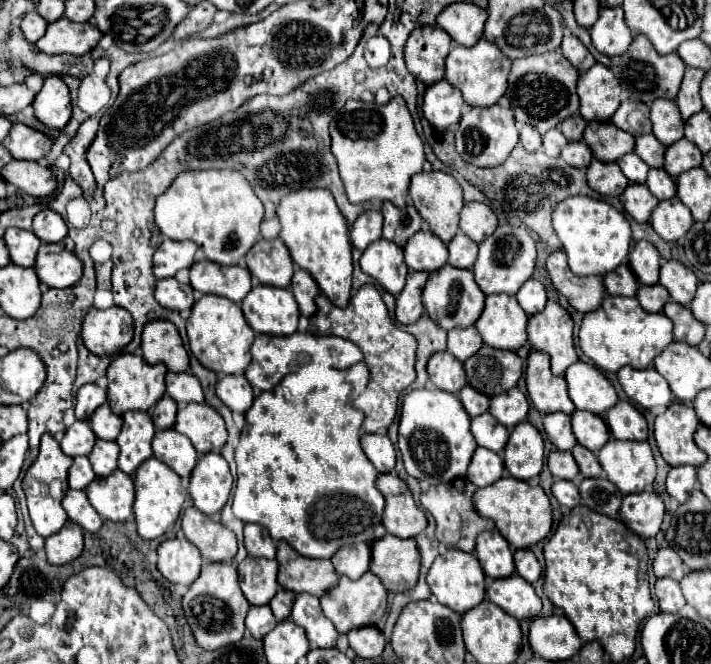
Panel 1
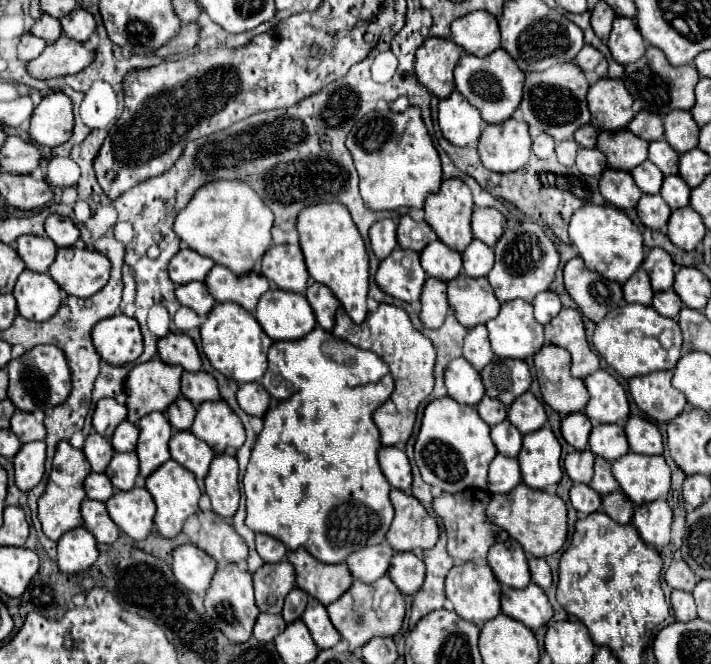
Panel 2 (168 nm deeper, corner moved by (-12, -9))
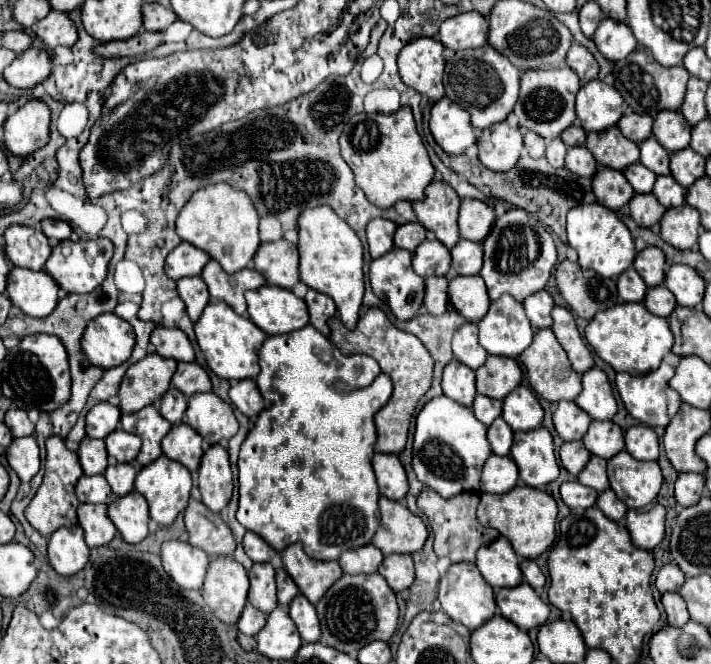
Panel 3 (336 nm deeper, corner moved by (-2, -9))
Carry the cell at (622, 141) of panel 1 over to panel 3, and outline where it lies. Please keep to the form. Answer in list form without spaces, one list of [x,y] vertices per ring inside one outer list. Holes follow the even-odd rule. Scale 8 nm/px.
[[[618,126],[608,128],[606,132],[590,132],[586,148],[594,154],[596,162],[614,170],[624,170],[640,158],[638,144],[622,136]]]

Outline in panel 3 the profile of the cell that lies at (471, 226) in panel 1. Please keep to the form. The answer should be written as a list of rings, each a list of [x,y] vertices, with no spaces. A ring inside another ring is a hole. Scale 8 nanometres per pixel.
[[[464,198],[460,204],[460,218],[458,218],[460,236],[466,240],[482,242],[490,234],[494,218],[496,218],[494,210],[486,202]]]

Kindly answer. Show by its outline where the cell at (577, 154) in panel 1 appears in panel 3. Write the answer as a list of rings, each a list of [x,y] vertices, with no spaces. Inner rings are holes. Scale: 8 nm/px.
[[[576,146],[576,148],[568,148],[566,154],[566,168],[570,172],[574,172],[576,176],[586,176],[592,178],[596,172],[596,160],[590,154],[590,150],[586,146]]]

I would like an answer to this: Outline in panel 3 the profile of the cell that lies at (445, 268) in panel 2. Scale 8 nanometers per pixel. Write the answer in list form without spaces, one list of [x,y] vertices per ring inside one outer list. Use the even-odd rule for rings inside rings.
[[[424,240],[412,258],[418,276],[446,276],[450,270],[450,250],[440,240]]]

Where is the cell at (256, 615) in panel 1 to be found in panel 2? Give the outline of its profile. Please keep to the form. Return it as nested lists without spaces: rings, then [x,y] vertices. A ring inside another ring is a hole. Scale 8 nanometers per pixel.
[[[260,614],[254,626],[254,638],[260,642],[272,642],[280,632],[284,632],[286,622],[282,616],[272,614]]]

